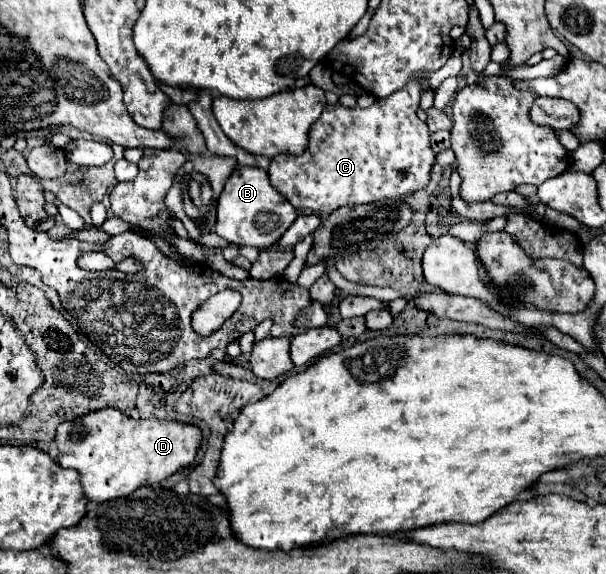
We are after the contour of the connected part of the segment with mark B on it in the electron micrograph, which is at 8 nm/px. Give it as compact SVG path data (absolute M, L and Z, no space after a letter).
M238 166L224 184L224 190L216 206L216 228L214 232L236 246L254 246L266 250L280 240L280 236L296 220L296 210L272 188L266 170L256 166Z

